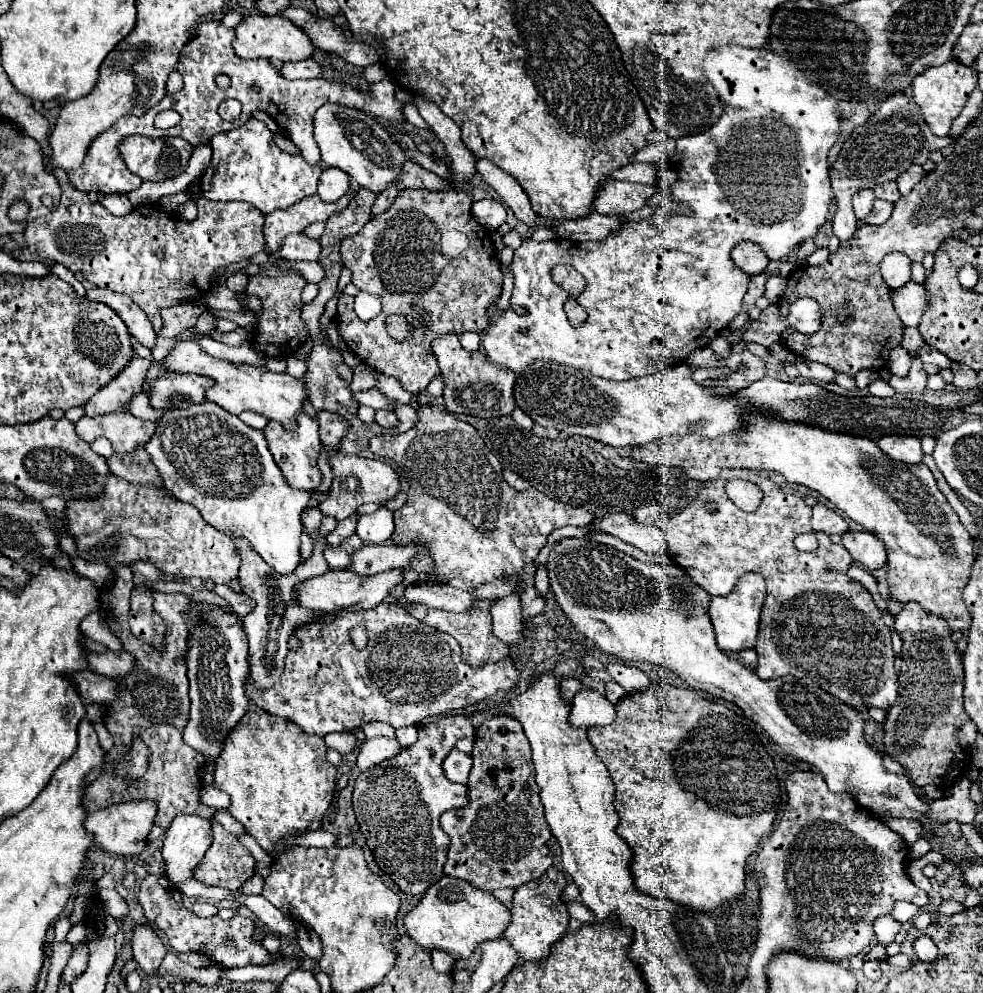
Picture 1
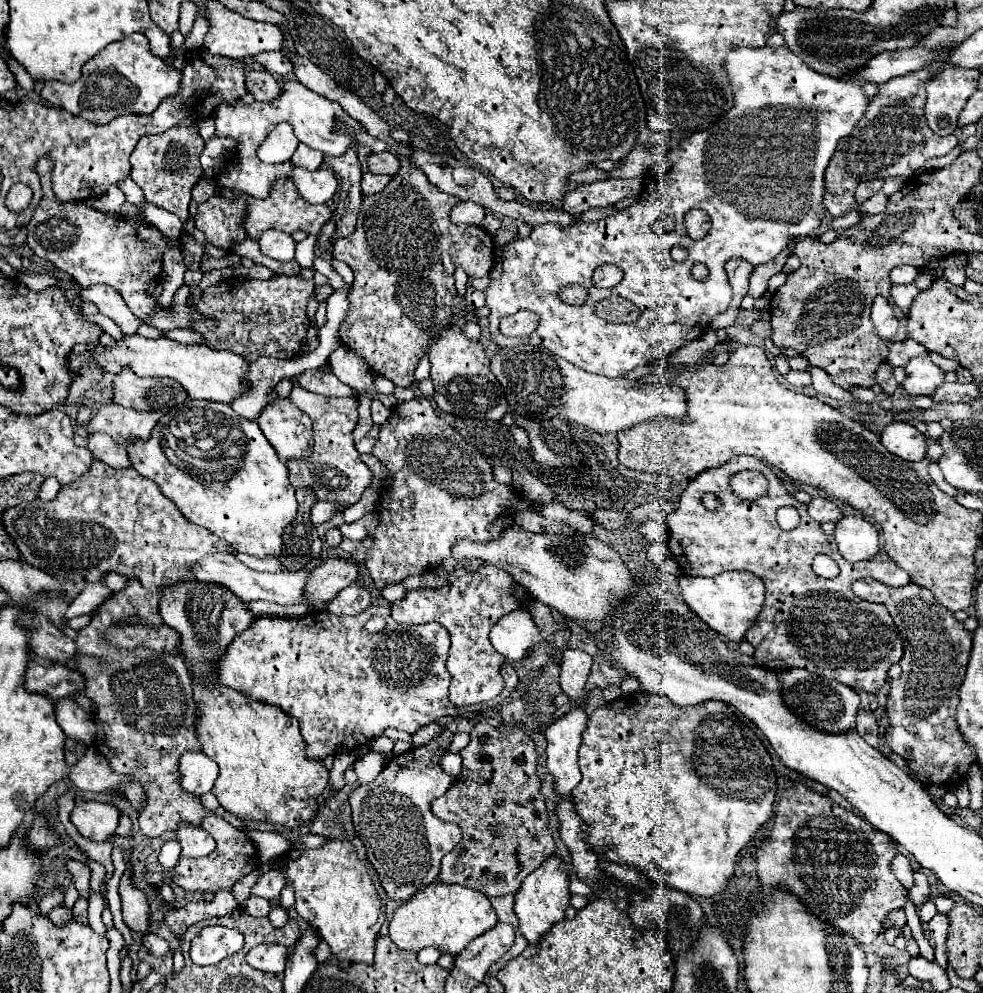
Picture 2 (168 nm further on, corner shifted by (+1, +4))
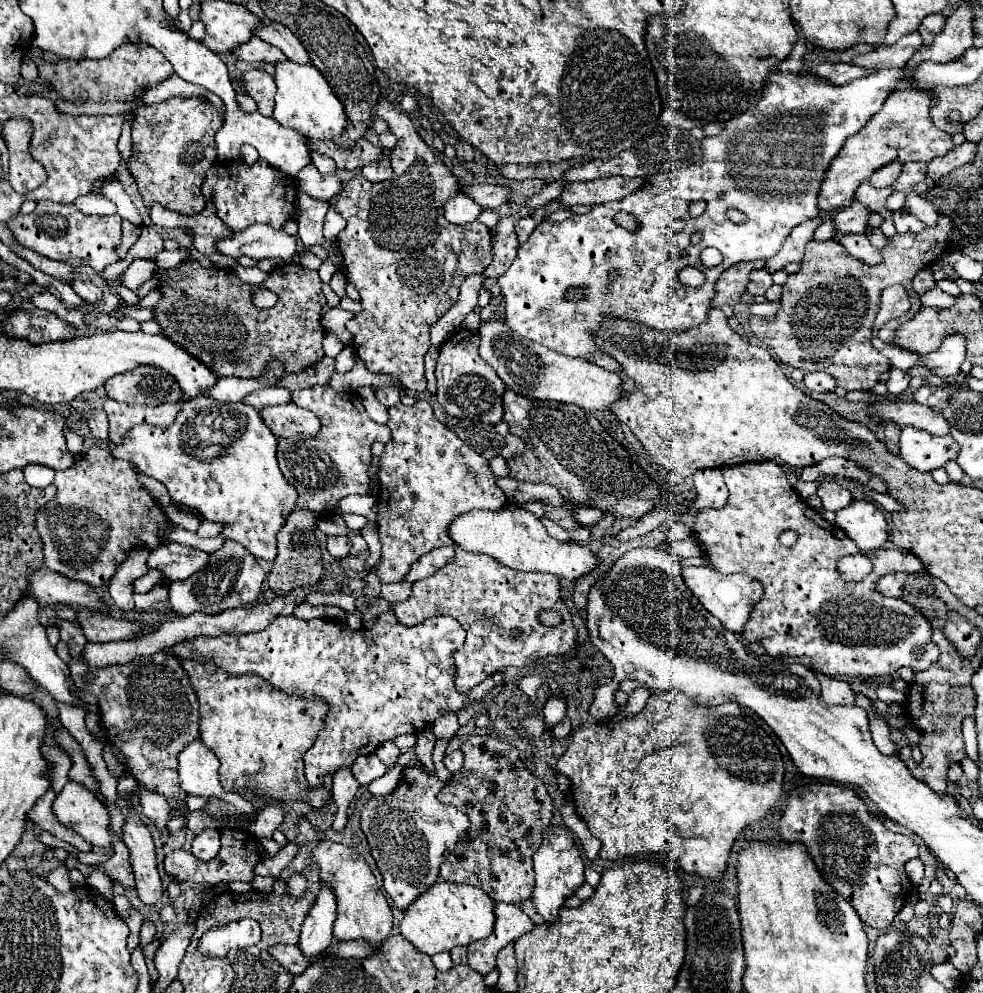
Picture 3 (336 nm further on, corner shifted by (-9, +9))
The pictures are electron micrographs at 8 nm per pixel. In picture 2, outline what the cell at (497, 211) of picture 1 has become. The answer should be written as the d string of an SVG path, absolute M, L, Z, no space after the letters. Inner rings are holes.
M459 202L451 210L451 222L453 224L471 226L471 224L479 224L483 218L485 218L485 210L473 202Z

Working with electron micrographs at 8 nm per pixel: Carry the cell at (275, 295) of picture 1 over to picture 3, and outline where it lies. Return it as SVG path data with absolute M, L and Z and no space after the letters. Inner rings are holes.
M199 261L183 263L173 269L157 269L163 277L161 291L163 299L153 307L157 323L163 327L163 335L175 339L189 353L195 353L199 361L217 369L221 377L257 377L269 359L279 359L285 363L287 373L297 373L309 365L315 365L323 357L323 325L321 313L325 307L325 295L321 291L321 279L317 271L305 269L301 265L281 265L269 273L267 281L259 287L243 283L231 269L205 269ZM257 289L269 289L277 295L277 305L271 309L257 309L253 305L253 293Z

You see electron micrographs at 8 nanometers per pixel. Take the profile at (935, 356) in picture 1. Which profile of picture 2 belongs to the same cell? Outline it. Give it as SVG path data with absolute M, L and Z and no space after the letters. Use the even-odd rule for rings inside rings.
M906 339L902 342L891 342L889 340L889 364L893 366L893 368L897 368L897 366L907 366L907 362L917 354L917 356L921 356L921 354L925 354L927 350L925 350L924 346L915 342L911 339Z

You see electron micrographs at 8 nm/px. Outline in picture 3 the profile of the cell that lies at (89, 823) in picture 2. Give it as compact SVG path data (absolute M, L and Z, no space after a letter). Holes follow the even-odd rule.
M69 781L63 787L53 803L53 813L65 827L77 831L93 847L111 847L109 809L103 801L97 799L93 791L89 791L81 783Z

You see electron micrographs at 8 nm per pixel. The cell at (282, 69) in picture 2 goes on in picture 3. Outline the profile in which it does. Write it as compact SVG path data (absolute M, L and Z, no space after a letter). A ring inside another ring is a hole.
M255 37L255 41L249 41L247 45L241 45L233 53L239 59L249 61L249 63L253 63L253 61L257 61L257 63L261 63L261 61L263 63L281 63L281 61L287 61L285 53L281 53L275 45L269 45L263 39L259 39L259 37Z

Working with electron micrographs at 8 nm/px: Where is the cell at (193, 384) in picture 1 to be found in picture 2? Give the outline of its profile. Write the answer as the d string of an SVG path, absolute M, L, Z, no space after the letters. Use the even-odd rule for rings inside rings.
M123 370L113 380L113 404L133 410L167 412L175 404L187 400L185 390L169 378L141 378L131 370Z

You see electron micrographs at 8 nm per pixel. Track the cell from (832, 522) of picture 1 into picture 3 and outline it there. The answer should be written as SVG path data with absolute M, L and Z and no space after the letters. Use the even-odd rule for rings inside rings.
M821 483L817 489L817 495L823 501L823 507L829 511L839 511L845 505L851 505L853 495L849 493L849 489L837 485L837 483Z

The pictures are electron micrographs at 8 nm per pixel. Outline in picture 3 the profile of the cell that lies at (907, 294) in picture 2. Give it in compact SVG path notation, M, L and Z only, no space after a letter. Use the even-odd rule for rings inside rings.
M933 287L927 293L919 295L919 301L921 301L921 305L931 305L931 307L941 307L943 309L943 307L951 307L955 303L955 297L943 293L939 287Z

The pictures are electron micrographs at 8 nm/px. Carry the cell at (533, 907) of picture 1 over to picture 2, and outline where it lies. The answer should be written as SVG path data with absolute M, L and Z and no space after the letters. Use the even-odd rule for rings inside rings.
M549 856L535 872L531 872L519 892L515 894L515 914L519 918L519 930L527 938L527 942L537 944L539 936L545 934L555 922L563 920L565 910L569 908L569 872L567 864L559 856Z

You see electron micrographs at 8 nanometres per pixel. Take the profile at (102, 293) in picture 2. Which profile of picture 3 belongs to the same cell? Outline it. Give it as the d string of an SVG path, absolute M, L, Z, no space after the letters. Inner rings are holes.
M75 279L71 287L75 289L75 293L77 293L77 295L81 295L81 297L83 297L85 301L89 301L89 303L95 303L95 301L99 301L99 299L103 297L103 291L101 291L95 283L91 283L91 281Z

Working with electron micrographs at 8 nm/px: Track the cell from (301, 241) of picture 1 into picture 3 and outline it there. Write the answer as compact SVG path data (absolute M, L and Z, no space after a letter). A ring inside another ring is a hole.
M251 225L251 229L237 231L233 237L217 243L217 249L233 259L247 255L255 261L265 257L277 257L287 261L297 251L297 239L287 235L283 229L273 229L271 225Z

